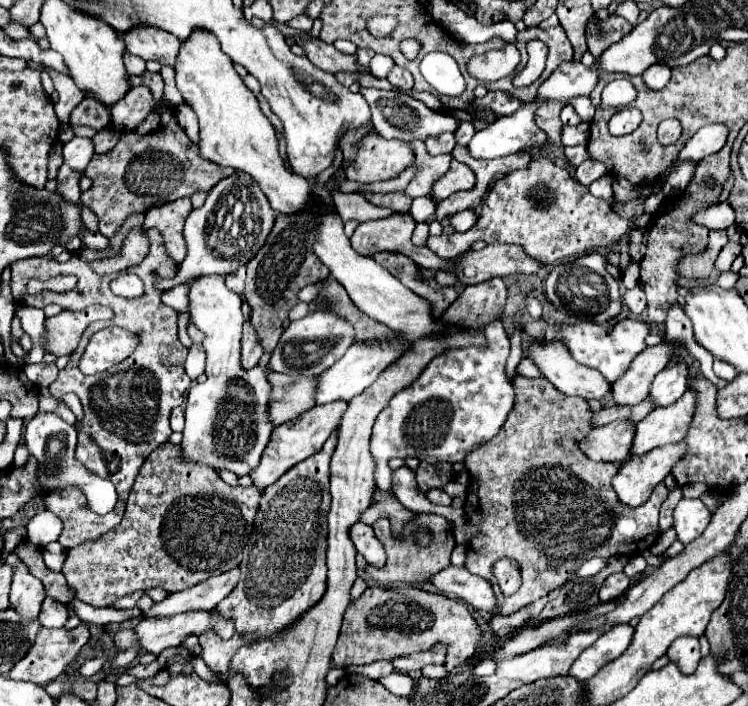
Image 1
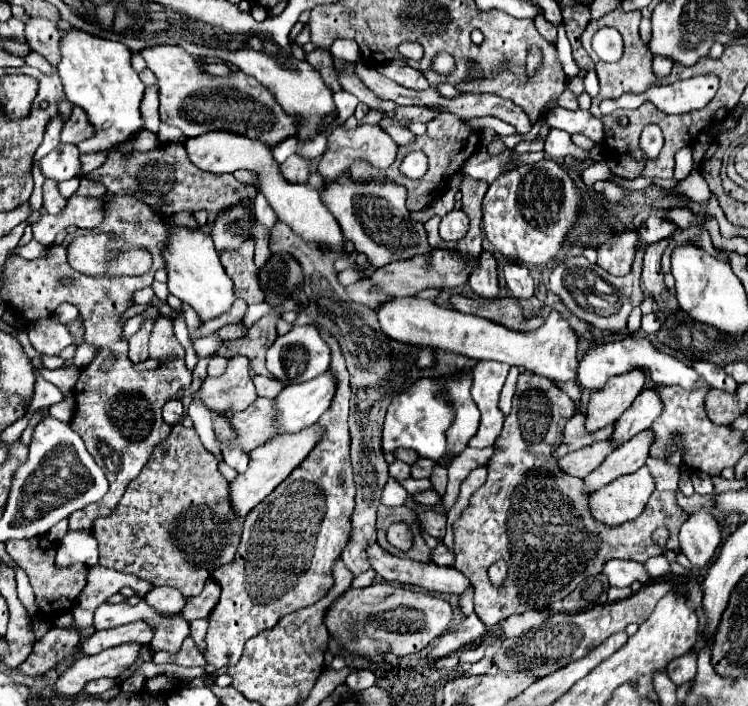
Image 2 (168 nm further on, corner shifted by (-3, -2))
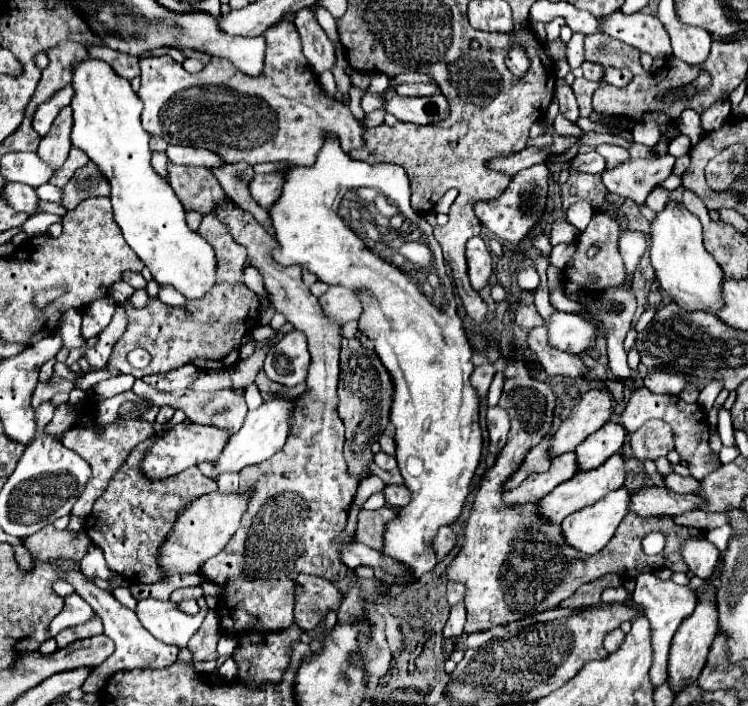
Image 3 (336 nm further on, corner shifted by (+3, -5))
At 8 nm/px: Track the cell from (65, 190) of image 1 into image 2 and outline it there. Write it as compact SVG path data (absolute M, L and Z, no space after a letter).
M45 180L43 182L43 208L49 214L59 214L65 208L67 200L59 194L57 182L55 180Z

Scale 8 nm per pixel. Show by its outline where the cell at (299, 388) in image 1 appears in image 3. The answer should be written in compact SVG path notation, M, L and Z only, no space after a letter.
M183 423L175 425L161 441L157 441L147 451L147 457L143 461L143 471L151 479L157 479L157 477L169 477L169 475L181 473L181 471L195 467L199 463L217 463L221 451L229 443L229 439L231 439L231 433L223 431L219 427L203 427L203 425L185 427Z

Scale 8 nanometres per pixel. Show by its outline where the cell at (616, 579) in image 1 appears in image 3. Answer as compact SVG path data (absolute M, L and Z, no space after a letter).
M607 587L603 591L603 603L627 603L629 593L623 587Z

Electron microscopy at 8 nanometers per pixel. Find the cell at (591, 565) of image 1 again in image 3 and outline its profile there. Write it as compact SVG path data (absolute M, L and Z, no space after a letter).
M639 573L636 577L636 587L632 595L634 603L643 611L643 615L649 619L653 629L653 667L651 667L651 683L655 687L663 685L667 681L667 655L671 647L671 639L681 625L681 621L693 613L697 595L689 587L675 585L673 581L663 581L655 577L653 573Z

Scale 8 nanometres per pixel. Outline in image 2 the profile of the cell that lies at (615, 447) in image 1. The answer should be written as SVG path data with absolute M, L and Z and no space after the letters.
M595 442L589 444L577 452L569 452L567 456L563 456L557 466L563 472L569 472L569 476L577 476L577 478L585 478L589 472L593 472L609 454L613 452L609 442Z

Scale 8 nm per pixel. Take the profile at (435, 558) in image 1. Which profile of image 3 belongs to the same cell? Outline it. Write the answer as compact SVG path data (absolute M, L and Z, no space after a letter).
M383 507L377 511L359 511L359 527L355 533L355 541L381 551L383 549L383 537L385 537L385 525L389 519L393 521L397 517L397 511L391 507Z

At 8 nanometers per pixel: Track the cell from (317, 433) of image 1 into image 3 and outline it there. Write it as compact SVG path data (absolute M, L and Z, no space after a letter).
M213 491L191 503L191 507L179 517L175 529L161 547L161 567L165 567L167 575L197 573L201 563L205 563L205 559L217 555L237 531L239 521L249 505L249 499L251 499L251 491L241 491L241 493Z

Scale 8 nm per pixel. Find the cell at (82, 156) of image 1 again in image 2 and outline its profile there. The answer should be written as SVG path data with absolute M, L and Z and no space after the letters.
M59 144L45 158L39 160L39 170L45 178L55 182L69 180L79 172L79 148L73 144Z

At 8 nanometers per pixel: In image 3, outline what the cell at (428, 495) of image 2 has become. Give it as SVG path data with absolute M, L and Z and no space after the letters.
M387 485L383 495L391 507L405 507L409 503L409 489L405 485Z

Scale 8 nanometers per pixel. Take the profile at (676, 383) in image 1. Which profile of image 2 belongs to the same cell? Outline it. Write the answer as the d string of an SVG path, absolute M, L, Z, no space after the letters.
M645 388L635 398L631 408L627 408L619 416L619 420L615 422L615 428L613 428L613 434L611 434L609 442L613 446L621 446L627 440L631 440L635 434L647 430L651 426L651 422L661 414L661 408L663 408L663 404L661 404L657 392Z

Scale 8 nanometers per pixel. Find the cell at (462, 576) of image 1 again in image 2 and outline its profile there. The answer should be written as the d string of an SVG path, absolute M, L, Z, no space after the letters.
M377 542L367 548L367 556L373 570L387 582L413 584L431 592L451 592L451 594L463 594L469 588L469 580L455 568L437 566L433 562L399 558L379 548Z

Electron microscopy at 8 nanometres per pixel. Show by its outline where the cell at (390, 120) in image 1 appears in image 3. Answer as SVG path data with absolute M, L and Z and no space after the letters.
M309 7L295 13L295 27L301 35L303 55L307 57L311 69L315 73L331 71L337 61L335 47L333 47L333 43L329 43L325 31L319 27L319 23Z

